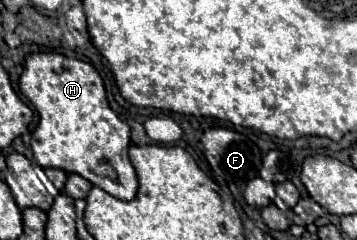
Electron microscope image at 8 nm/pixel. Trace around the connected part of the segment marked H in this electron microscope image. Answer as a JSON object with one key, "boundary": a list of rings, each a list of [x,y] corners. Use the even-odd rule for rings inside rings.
{"boundary":[[[33,52],[25,58],[19,90],[39,112],[39,124],[31,134],[33,161],[37,165],[75,172],[119,200],[135,198],[139,184],[127,156],[130,127],[109,108],[103,80],[89,62],[53,52]]]}

